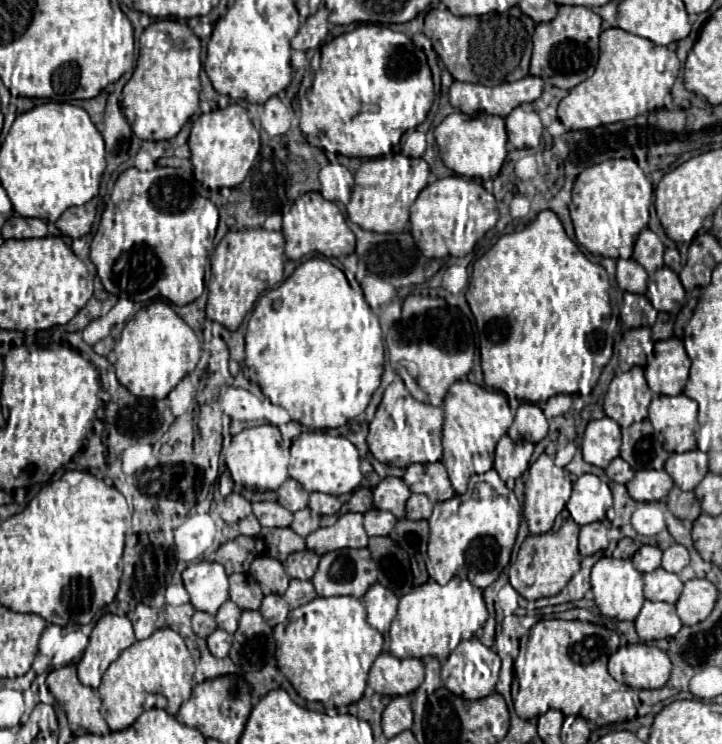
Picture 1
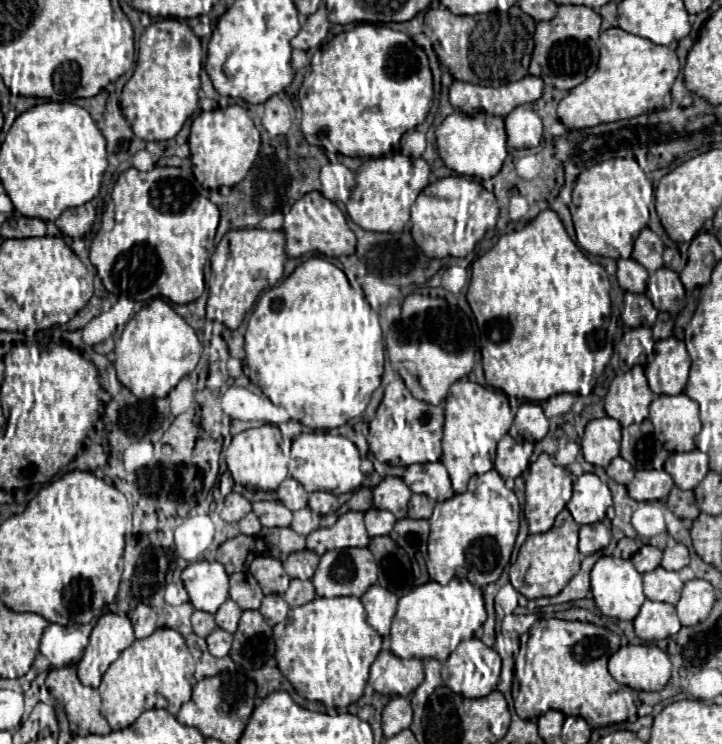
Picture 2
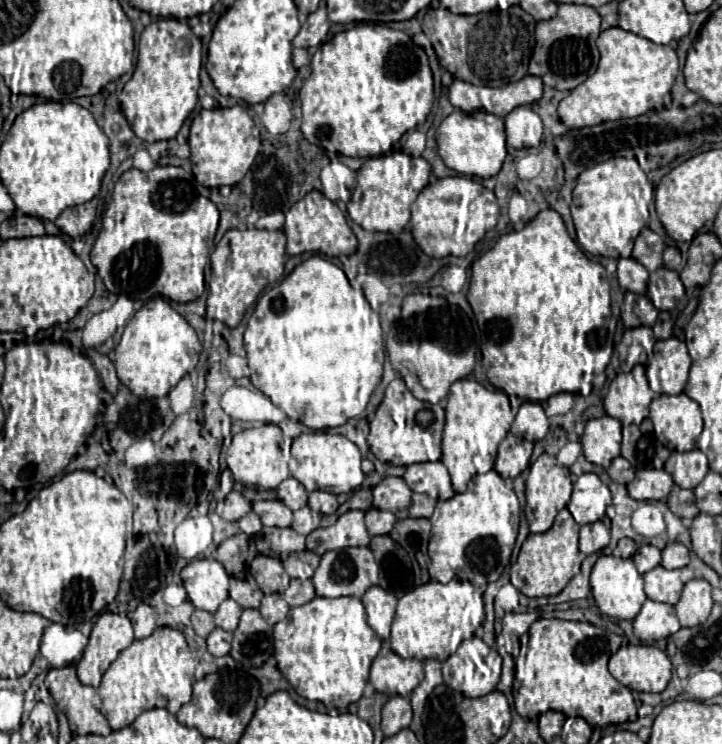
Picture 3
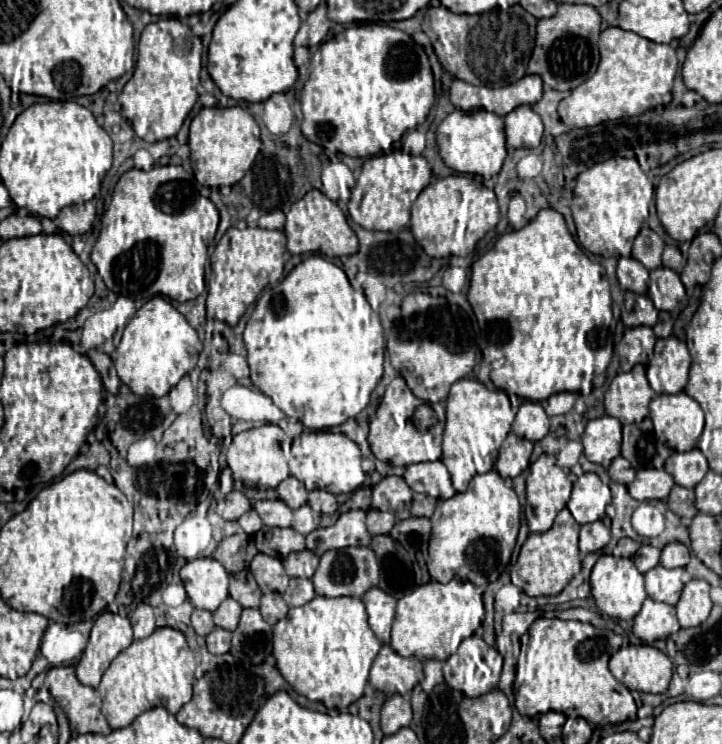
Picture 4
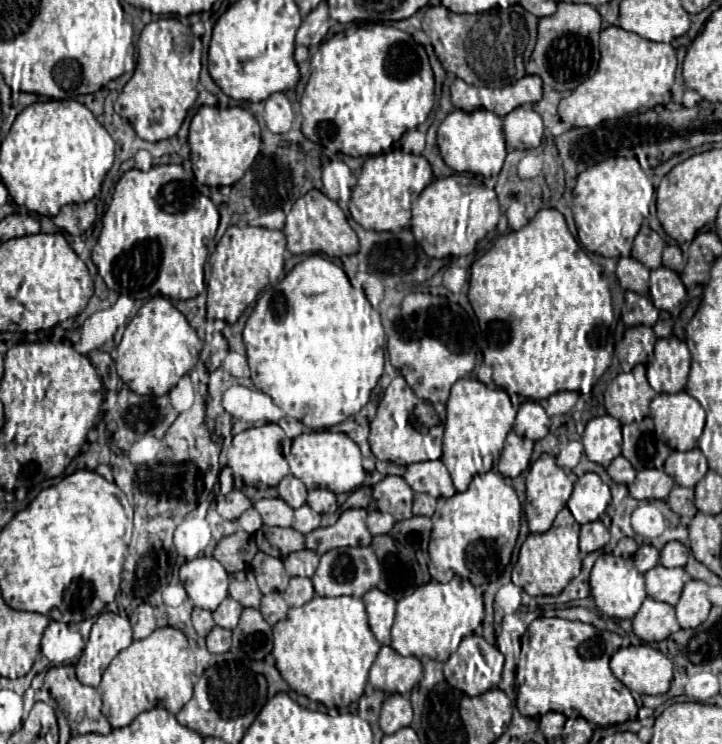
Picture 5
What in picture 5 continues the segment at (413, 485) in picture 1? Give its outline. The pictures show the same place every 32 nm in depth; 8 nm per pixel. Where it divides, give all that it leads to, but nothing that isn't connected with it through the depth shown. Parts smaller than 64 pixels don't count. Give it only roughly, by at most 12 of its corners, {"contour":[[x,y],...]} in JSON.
{"contour":[[442,460],[410,464],[404,480],[436,498],[456,494]]}

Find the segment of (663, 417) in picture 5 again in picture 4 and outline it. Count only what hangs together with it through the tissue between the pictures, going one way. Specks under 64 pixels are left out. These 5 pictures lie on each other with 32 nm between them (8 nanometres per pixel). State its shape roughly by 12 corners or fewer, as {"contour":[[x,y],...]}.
{"contour":[[686,392],[650,402],[654,432],[668,448],[696,448],[700,404]]}

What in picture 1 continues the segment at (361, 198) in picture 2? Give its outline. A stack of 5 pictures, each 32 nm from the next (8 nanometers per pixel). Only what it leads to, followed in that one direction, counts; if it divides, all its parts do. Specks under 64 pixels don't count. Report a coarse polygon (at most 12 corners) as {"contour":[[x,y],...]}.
{"contour":[[422,158],[364,160],[346,204],[370,232],[402,232],[428,184]]}

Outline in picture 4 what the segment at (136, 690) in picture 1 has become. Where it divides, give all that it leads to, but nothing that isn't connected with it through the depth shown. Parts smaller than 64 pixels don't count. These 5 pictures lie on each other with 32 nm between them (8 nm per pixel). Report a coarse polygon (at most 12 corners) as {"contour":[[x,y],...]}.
{"contour":[[176,628],[134,640],[98,692],[112,728],[192,698],[194,654]]}

